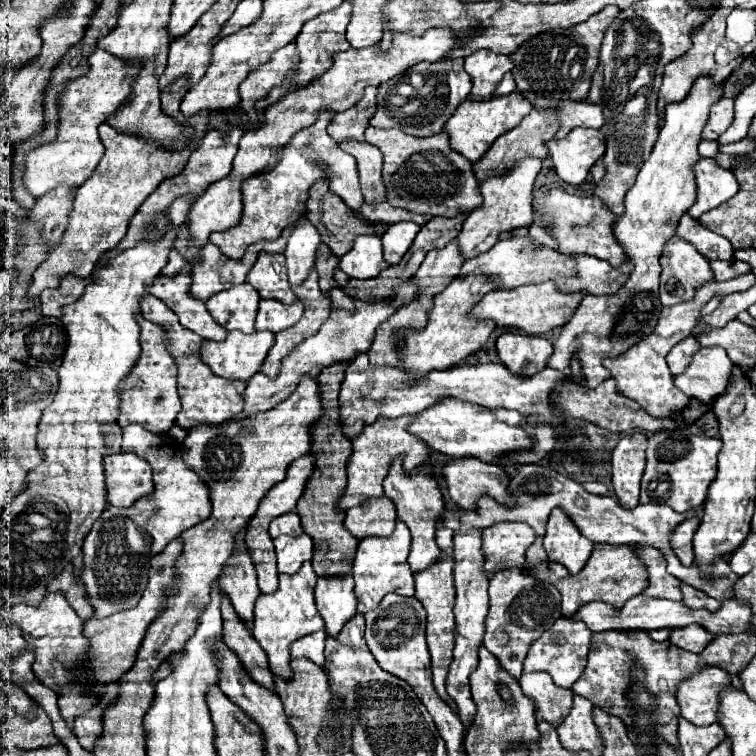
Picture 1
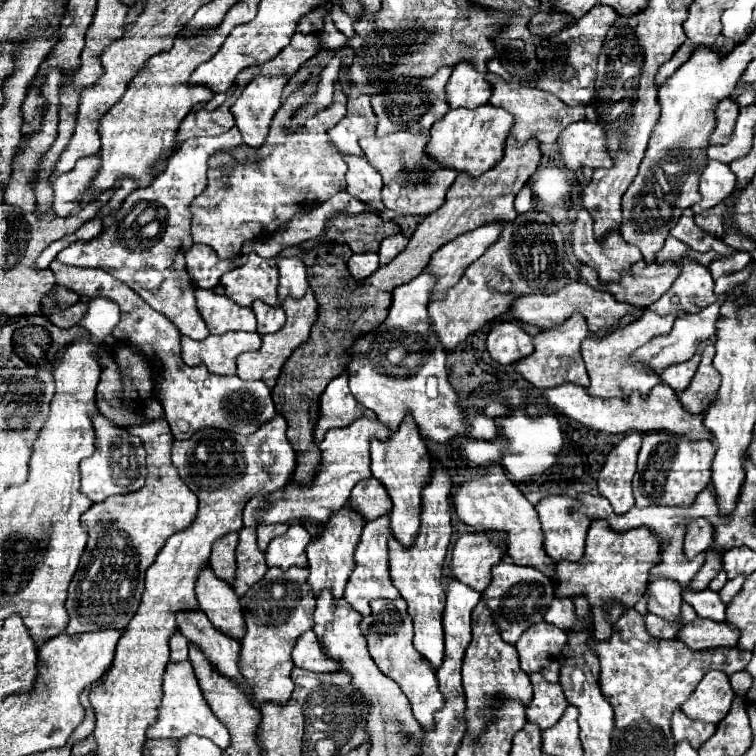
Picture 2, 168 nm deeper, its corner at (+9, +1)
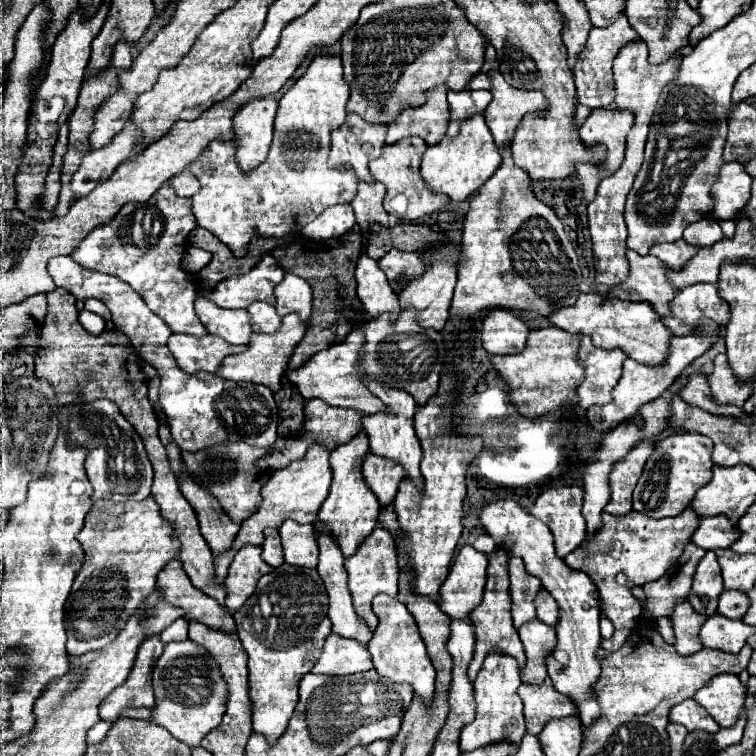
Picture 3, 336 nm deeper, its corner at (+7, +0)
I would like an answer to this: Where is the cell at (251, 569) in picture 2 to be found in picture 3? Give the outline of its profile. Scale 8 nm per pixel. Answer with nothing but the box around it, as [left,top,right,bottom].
[225,545,273,611]

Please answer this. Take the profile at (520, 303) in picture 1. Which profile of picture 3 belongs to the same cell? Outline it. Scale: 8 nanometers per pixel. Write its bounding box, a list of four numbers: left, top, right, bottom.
[547,293,671,363]

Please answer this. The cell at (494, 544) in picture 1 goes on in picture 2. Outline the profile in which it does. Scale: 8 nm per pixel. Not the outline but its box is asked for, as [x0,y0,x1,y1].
[451,534,505,592]

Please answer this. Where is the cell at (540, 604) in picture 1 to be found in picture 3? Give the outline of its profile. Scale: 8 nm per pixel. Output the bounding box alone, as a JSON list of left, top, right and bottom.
[507,557,541,629]

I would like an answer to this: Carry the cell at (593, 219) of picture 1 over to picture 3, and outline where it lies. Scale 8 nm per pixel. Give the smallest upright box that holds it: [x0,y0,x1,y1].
[607,249,673,315]

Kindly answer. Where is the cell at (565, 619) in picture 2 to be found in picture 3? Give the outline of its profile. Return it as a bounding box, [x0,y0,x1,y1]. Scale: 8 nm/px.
[535,589,559,627]

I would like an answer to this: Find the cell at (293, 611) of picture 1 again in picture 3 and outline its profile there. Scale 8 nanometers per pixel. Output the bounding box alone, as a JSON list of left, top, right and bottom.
[233,563,331,743]

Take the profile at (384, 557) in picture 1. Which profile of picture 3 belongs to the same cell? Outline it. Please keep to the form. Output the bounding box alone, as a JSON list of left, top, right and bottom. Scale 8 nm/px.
[345,527,399,629]

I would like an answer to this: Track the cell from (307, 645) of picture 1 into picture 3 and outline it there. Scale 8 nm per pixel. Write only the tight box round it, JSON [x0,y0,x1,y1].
[311,633,371,675]

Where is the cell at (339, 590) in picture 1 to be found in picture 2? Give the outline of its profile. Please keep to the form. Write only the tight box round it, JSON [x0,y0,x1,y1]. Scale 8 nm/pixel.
[307,506,365,600]

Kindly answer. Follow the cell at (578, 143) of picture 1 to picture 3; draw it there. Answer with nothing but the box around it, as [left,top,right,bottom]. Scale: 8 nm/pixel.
[581,109,633,171]

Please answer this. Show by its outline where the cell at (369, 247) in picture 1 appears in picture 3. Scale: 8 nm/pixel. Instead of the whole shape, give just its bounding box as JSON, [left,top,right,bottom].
[355,255,401,319]

